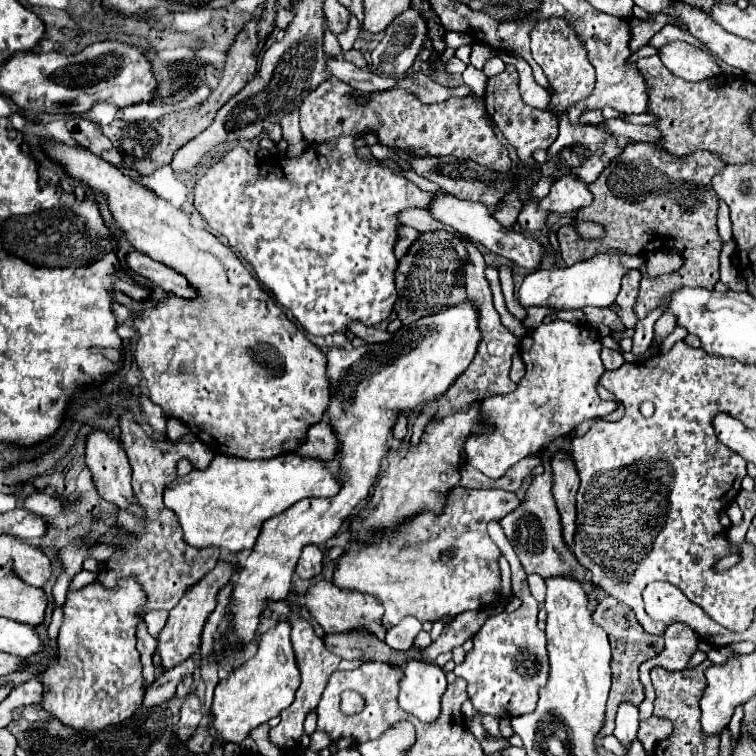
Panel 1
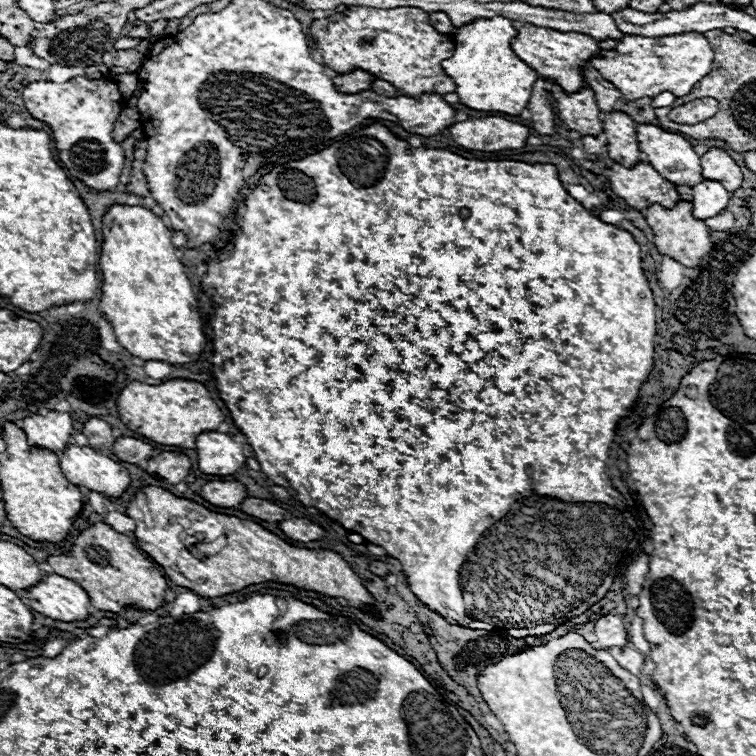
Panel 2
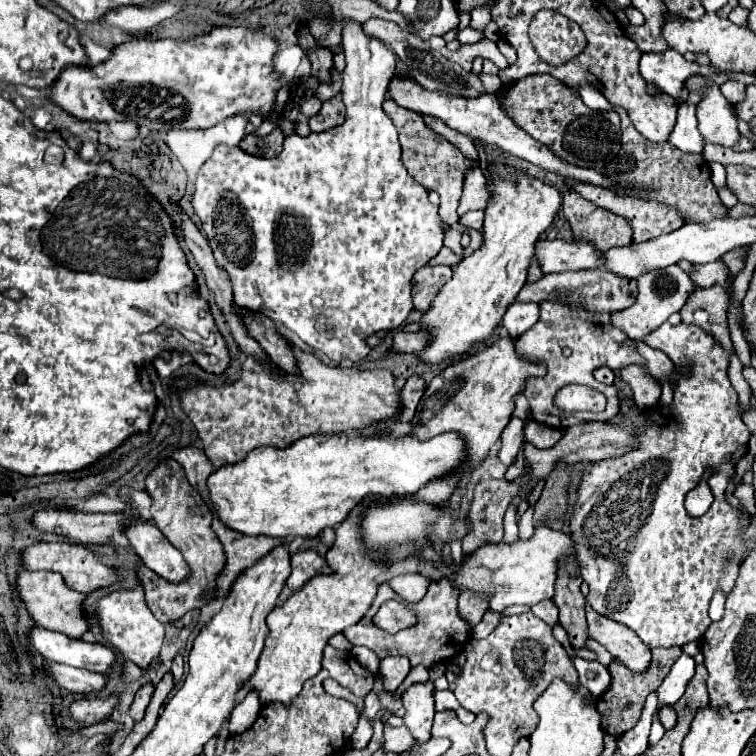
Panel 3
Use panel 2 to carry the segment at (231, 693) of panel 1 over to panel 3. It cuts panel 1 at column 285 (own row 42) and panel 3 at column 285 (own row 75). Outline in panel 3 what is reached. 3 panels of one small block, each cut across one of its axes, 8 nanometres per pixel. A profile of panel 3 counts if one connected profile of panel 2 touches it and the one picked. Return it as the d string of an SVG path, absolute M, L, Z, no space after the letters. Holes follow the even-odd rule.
M360 504L360 508L354 508L354 512L336 528L336 542L326 552L326 562L328 562L332 572L330 574L316 574L316 576L312 576L302 586L302 590L294 592L282 606L276 606L268 614L266 622L268 622L270 634L266 638L264 652L262 652L262 656L258 660L258 668L252 674L252 678L248 680L248 690L258 694L260 704L276 704L276 702L280 702L284 706L290 706L292 700L300 694L302 684L320 672L320 668L322 668L320 660L322 660L322 650L324 650L326 642L334 634L344 632L348 626L356 624L368 612L372 600L376 598L376 592L378 592L378 586L380 586L376 578L380 574L388 572L390 564L388 564L388 560L376 558L374 552L370 552L370 548L362 540L364 510L366 508L362 508L362 504Z

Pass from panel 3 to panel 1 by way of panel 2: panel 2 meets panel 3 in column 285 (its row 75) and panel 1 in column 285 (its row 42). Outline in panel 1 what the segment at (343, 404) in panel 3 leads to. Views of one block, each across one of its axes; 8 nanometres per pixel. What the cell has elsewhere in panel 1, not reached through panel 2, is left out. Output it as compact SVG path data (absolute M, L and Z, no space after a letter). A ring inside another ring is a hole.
M52 140L46 144L46 154L60 162L70 176L106 194L114 222L124 230L126 238L138 252L174 268L198 290L198 298L194 300L170 294L134 320L134 328L140 334L134 356L150 390L150 400L158 404L166 416L182 420L190 432L216 454L244 460L268 460L298 450L298 446L306 442L308 428L322 420L330 400L326 354L288 320L284 310L266 294L238 256L214 234L194 228L186 212L174 208L142 184L136 184L134 178L124 176L118 168L86 148L72 148Z

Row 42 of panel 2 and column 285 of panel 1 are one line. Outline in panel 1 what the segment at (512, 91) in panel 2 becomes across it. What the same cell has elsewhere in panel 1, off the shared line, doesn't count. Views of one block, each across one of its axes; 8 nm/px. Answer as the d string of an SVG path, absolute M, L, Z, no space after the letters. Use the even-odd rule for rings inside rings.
M216 454L206 470L195 468L185 477L166 486L164 504L178 516L184 540L196 548L220 546L226 552L250 550L262 524L282 514L286 508L304 498L336 496L340 482L318 458L298 454L276 456L270 460L238 460Z

